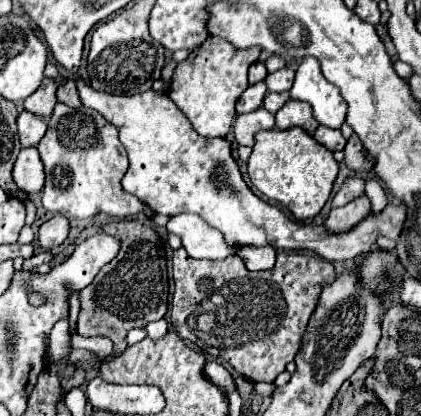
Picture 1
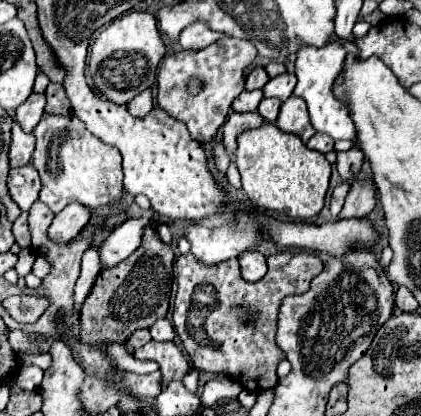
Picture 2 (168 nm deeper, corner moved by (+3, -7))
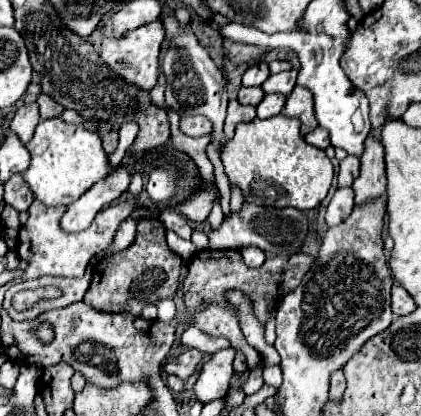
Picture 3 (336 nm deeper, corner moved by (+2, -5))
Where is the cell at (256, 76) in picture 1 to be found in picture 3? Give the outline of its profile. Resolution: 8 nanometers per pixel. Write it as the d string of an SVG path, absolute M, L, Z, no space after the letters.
M258 62L258 64L250 66L250 68L244 72L242 86L262 86L262 82L266 82L268 76L270 76L268 64L266 64L266 62Z

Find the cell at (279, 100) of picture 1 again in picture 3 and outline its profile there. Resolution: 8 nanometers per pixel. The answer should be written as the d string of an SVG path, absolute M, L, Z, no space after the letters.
M266 94L264 100L258 104L258 118L268 118L268 116L276 116L282 112L286 102L286 96L282 94Z

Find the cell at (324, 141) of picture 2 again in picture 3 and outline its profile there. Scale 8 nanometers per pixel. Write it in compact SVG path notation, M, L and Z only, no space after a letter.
M316 128L316 130L312 130L310 134L306 134L306 142L308 144L312 144L312 146L316 146L316 148L328 148L330 146L330 138L328 138L328 132L324 130L324 128Z

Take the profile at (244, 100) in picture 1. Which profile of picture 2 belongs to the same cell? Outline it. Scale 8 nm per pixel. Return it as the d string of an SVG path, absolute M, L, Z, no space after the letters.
M245 90L243 94L239 94L233 100L233 110L235 112L255 112L259 102L263 100L263 92L261 90Z

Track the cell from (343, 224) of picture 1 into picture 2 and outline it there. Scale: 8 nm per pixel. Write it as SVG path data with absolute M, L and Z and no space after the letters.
M353 180L339 218L363 218L375 208L375 204L375 184L371 180Z

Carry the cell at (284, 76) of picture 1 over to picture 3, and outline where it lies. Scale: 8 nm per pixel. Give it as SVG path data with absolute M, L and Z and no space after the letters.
M286 70L286 72L280 72L276 76L270 76L262 84L262 90L266 94L284 94L284 96L288 96L294 86L296 86L296 70Z

